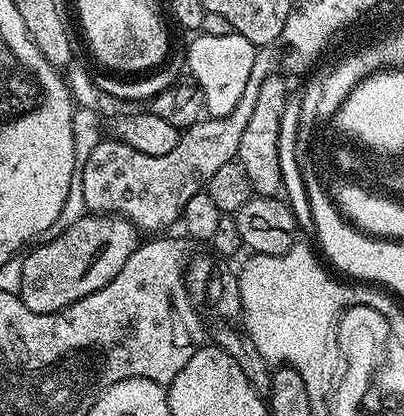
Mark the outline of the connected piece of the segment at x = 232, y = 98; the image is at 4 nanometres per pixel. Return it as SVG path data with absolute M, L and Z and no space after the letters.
M239 33L228 35L197 34L189 47L186 59L194 78L193 82L202 95L205 112L211 118L226 117L240 101L256 58L256 46Z

